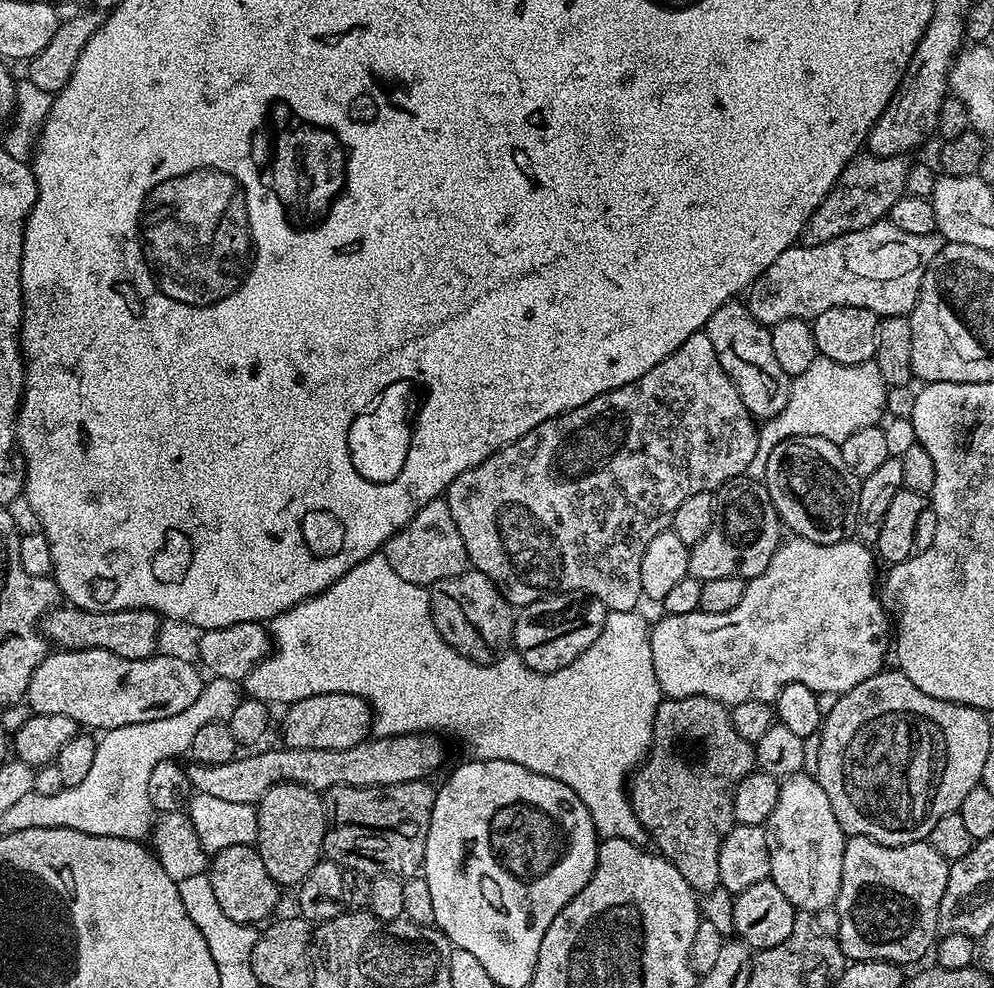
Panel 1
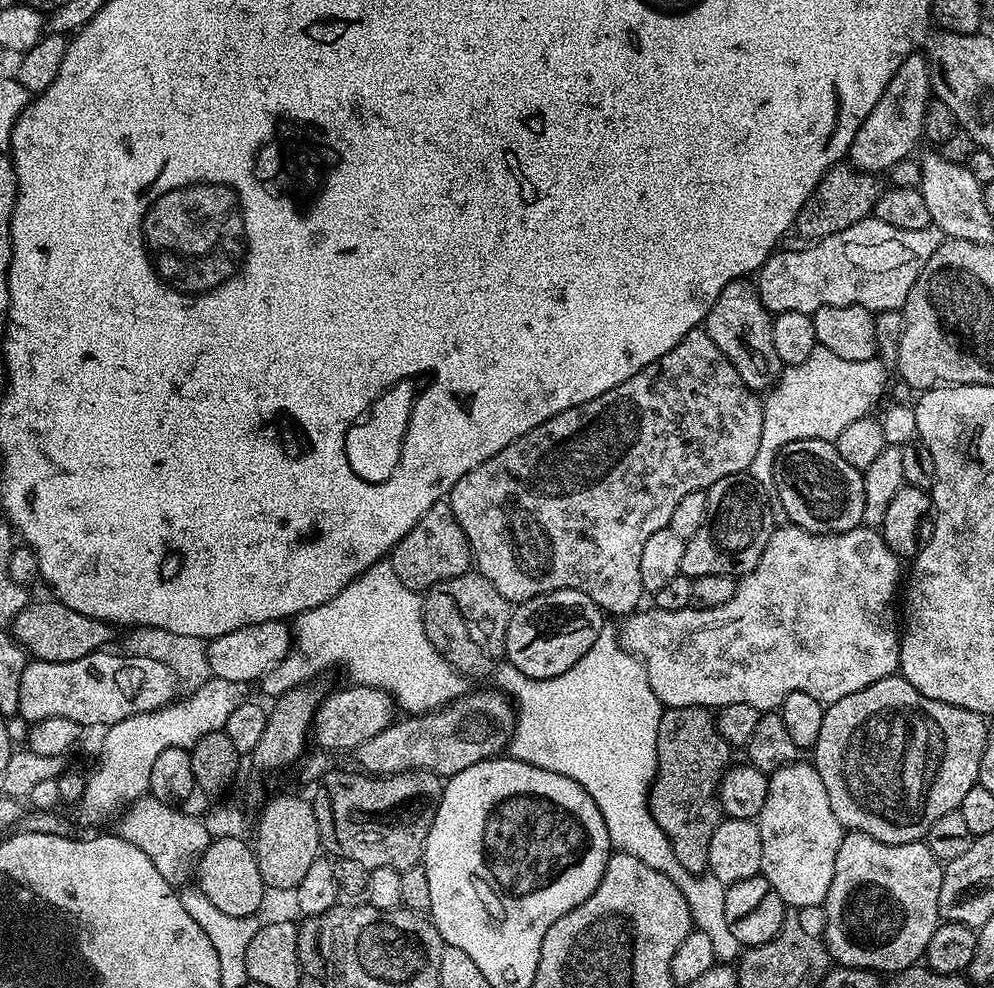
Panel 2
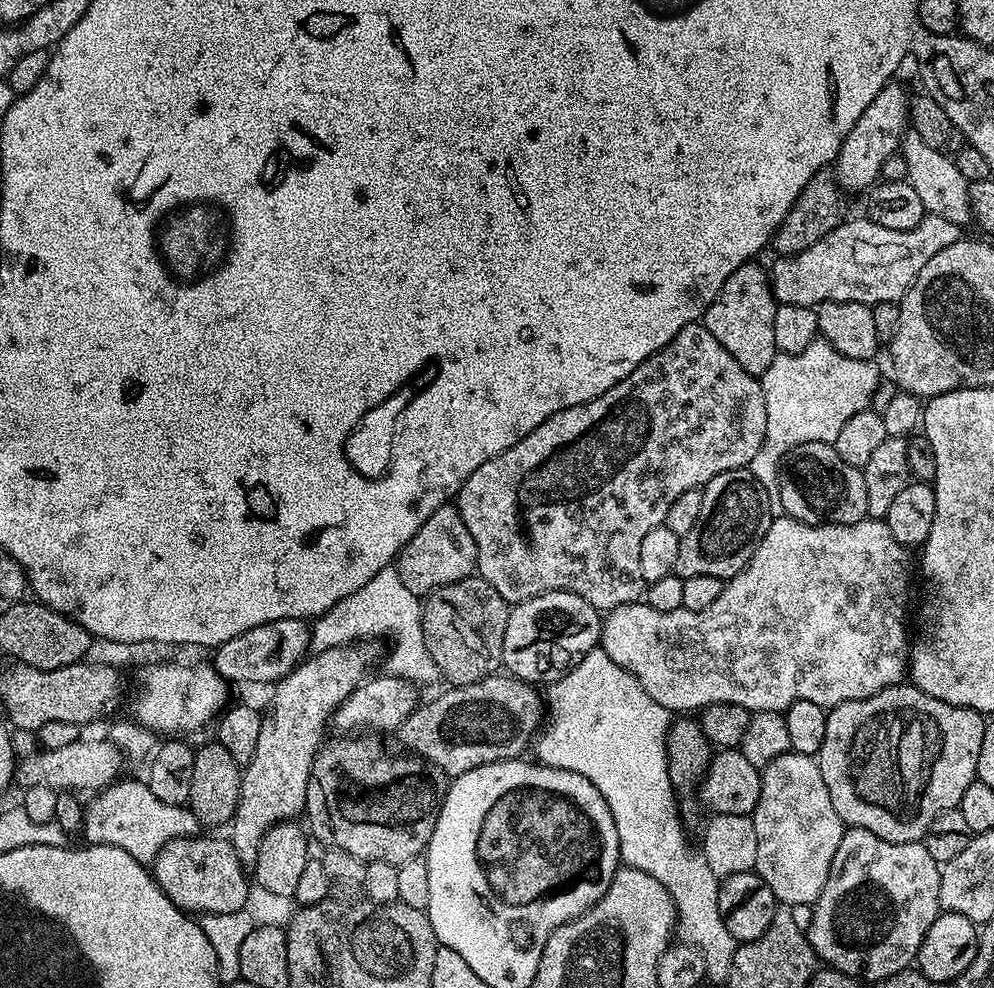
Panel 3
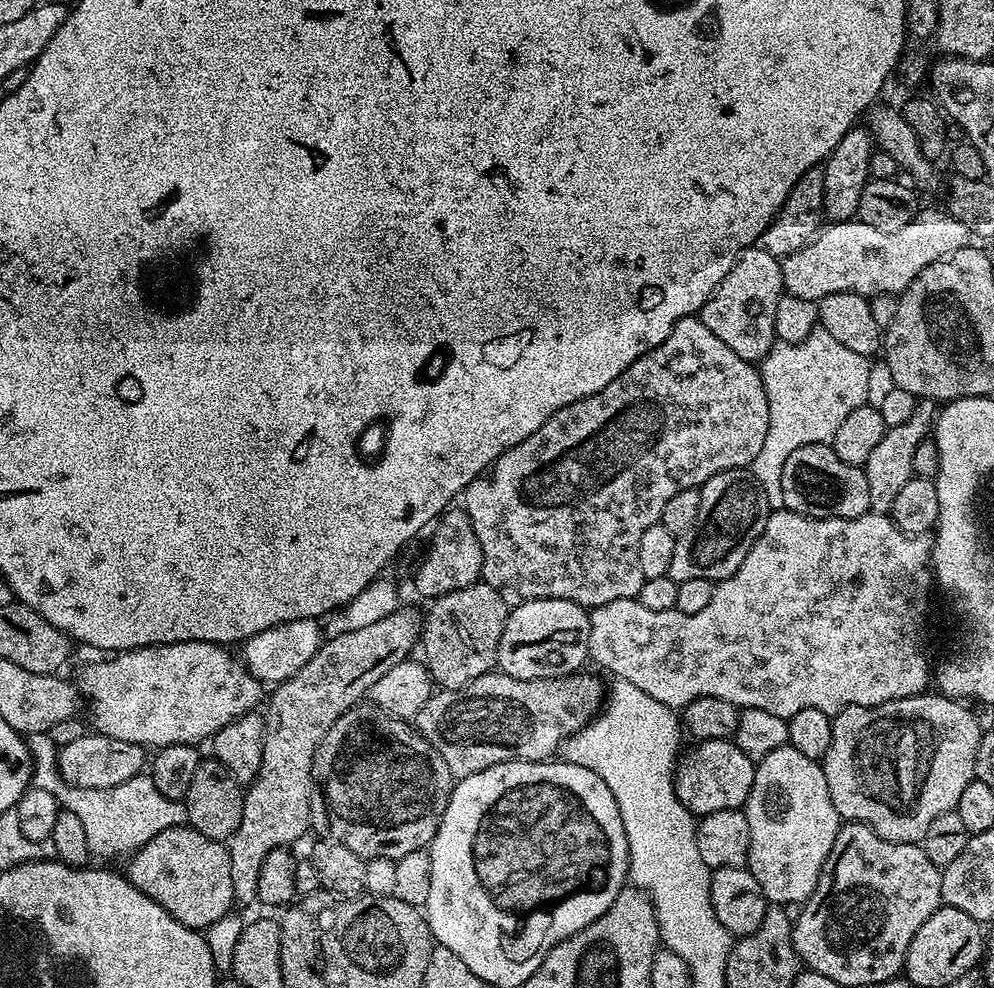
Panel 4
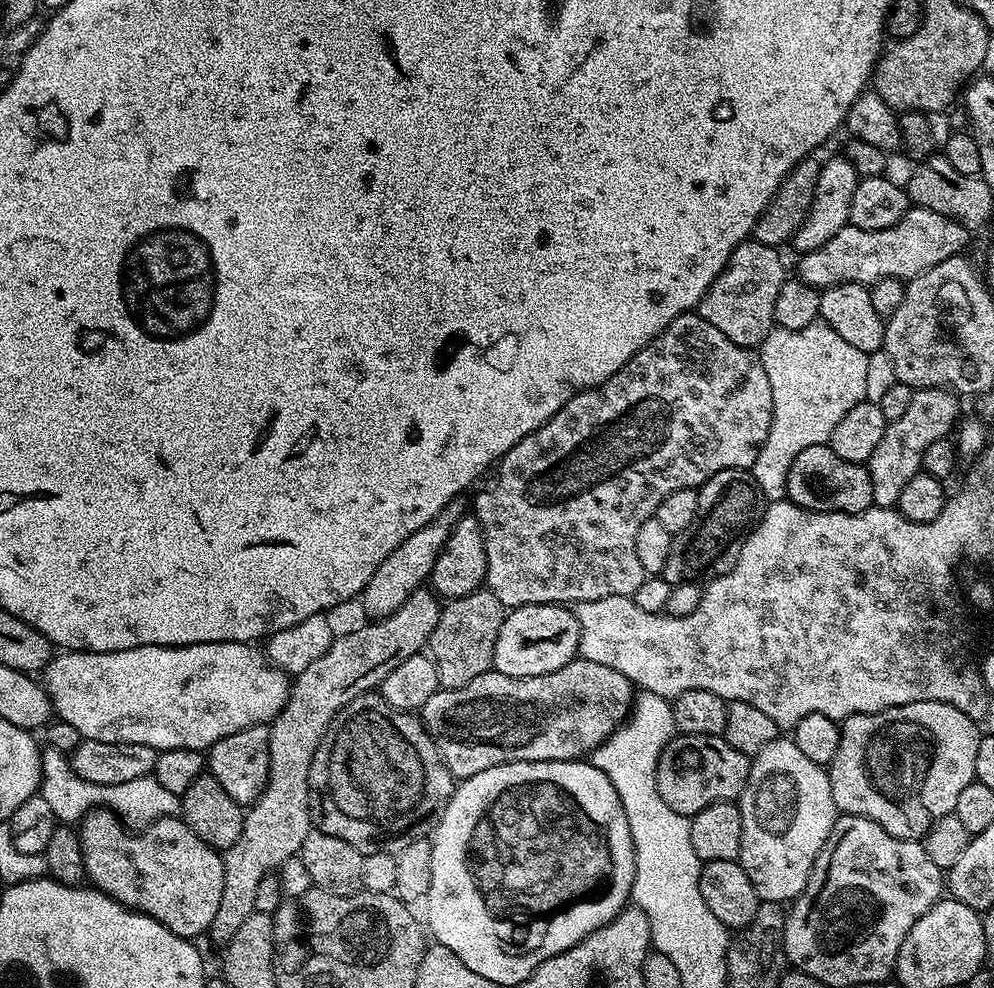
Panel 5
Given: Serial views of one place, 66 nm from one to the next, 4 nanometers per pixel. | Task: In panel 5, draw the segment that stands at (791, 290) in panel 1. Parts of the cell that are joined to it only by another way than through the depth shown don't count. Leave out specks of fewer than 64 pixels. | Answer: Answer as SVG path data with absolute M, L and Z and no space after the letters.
M912 206L899 222L886 230L857 230L851 226L838 230L838 234L834 234L834 238L830 238L830 242L826 242L826 246L822 246L816 252L803 253L799 257L798 279L821 290L835 284L871 286L882 278L894 278L907 282L913 276L938 266L938 262L946 262L946 258L961 255L965 251L964 247L968 244L968 236L970 236L969 229L962 227L958 222L954 222L942 214L934 214L934 210Z

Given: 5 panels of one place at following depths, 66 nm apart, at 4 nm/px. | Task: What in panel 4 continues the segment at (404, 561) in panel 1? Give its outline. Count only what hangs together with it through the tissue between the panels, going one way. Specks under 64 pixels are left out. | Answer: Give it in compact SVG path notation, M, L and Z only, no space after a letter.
M452 506L441 512L431 532L428 553L416 568L417 590L427 598L435 598L477 583L481 579L482 546L478 546L478 534L474 534L470 514L466 514L464 507Z

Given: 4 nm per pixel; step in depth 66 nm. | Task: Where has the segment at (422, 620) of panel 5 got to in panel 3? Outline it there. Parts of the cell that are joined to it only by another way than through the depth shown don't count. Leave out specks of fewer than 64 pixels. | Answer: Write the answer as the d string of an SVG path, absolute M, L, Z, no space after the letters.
M375 639L361 640L357 644L343 644L340 648L331 648L330 650L324 650L322 652L317 652L315 654L309 655L307 658L301 660L300 665L295 668L290 674L286 674L284 679L279 681L271 689L272 701L268 704L268 712L263 713L264 721L262 722L262 730L258 730L258 746L254 746L254 754L246 761L246 767L243 769L240 778L240 793L238 794L238 806L236 807L236 812L232 816L232 823L230 825L230 839L234 850L238 854L241 864L245 866L255 865L256 859L258 858L258 846L262 846L262 840L266 838L266 834L270 829L276 824L283 824L285 822L292 822L297 819L296 815L304 808L304 803L308 800L308 784L310 788L310 781L312 780L312 763L316 757L317 752L320 751L320 745L325 743L326 735L324 736L324 731L329 731L330 721L334 713L336 713L340 706L346 702L346 698L350 698L350 694L354 689L363 684L369 679L371 668L375 666L376 663L381 663L382 652L380 656L380 648Z

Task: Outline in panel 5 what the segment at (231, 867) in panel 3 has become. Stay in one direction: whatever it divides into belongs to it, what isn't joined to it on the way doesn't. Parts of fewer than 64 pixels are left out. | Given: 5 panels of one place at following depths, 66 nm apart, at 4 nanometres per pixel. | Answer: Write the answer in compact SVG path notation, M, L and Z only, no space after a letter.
M95 807L83 815L78 831L84 871L91 887L99 888L126 908L145 912L150 918L162 922L166 930L179 936L197 938L211 929L214 914L218 914L218 902L222 902L224 857L217 849L202 842L179 815L163 816L142 829L129 830L115 812L106 807Z

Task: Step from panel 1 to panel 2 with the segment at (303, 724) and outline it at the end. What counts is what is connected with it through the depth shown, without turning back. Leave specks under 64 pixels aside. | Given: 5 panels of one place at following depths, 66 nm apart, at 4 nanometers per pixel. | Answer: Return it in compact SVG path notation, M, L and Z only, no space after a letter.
M361 684L340 688L329 696L323 697L322 703L316 710L314 721L314 740L321 749L348 748L354 750L363 742L374 738L391 725L396 716L395 700L385 691L376 687L366 687Z

